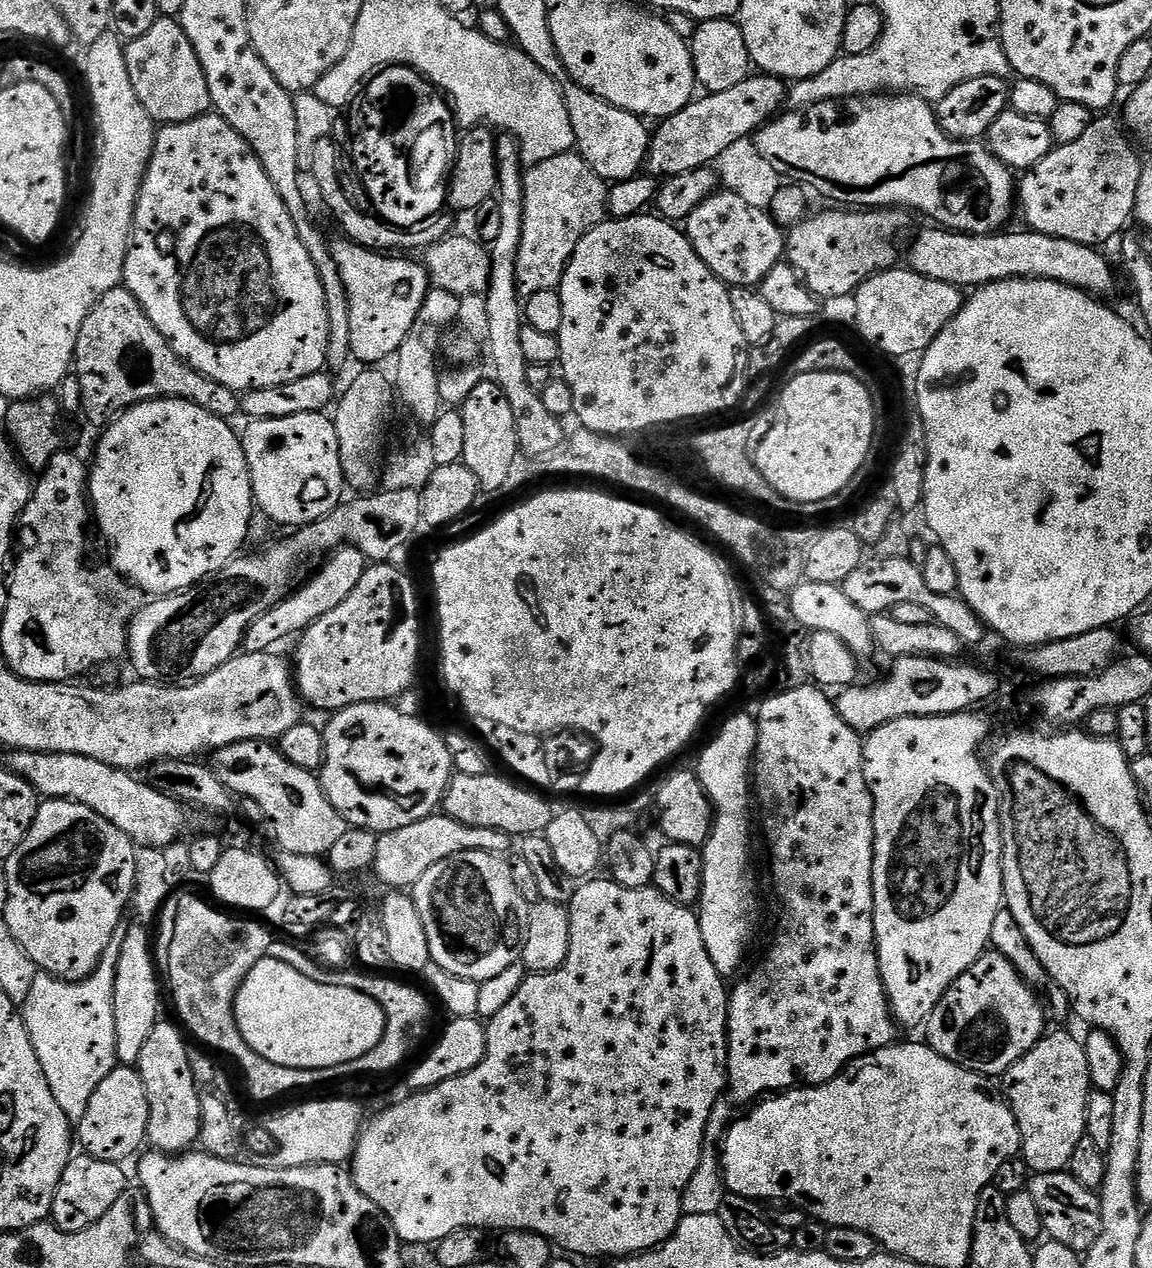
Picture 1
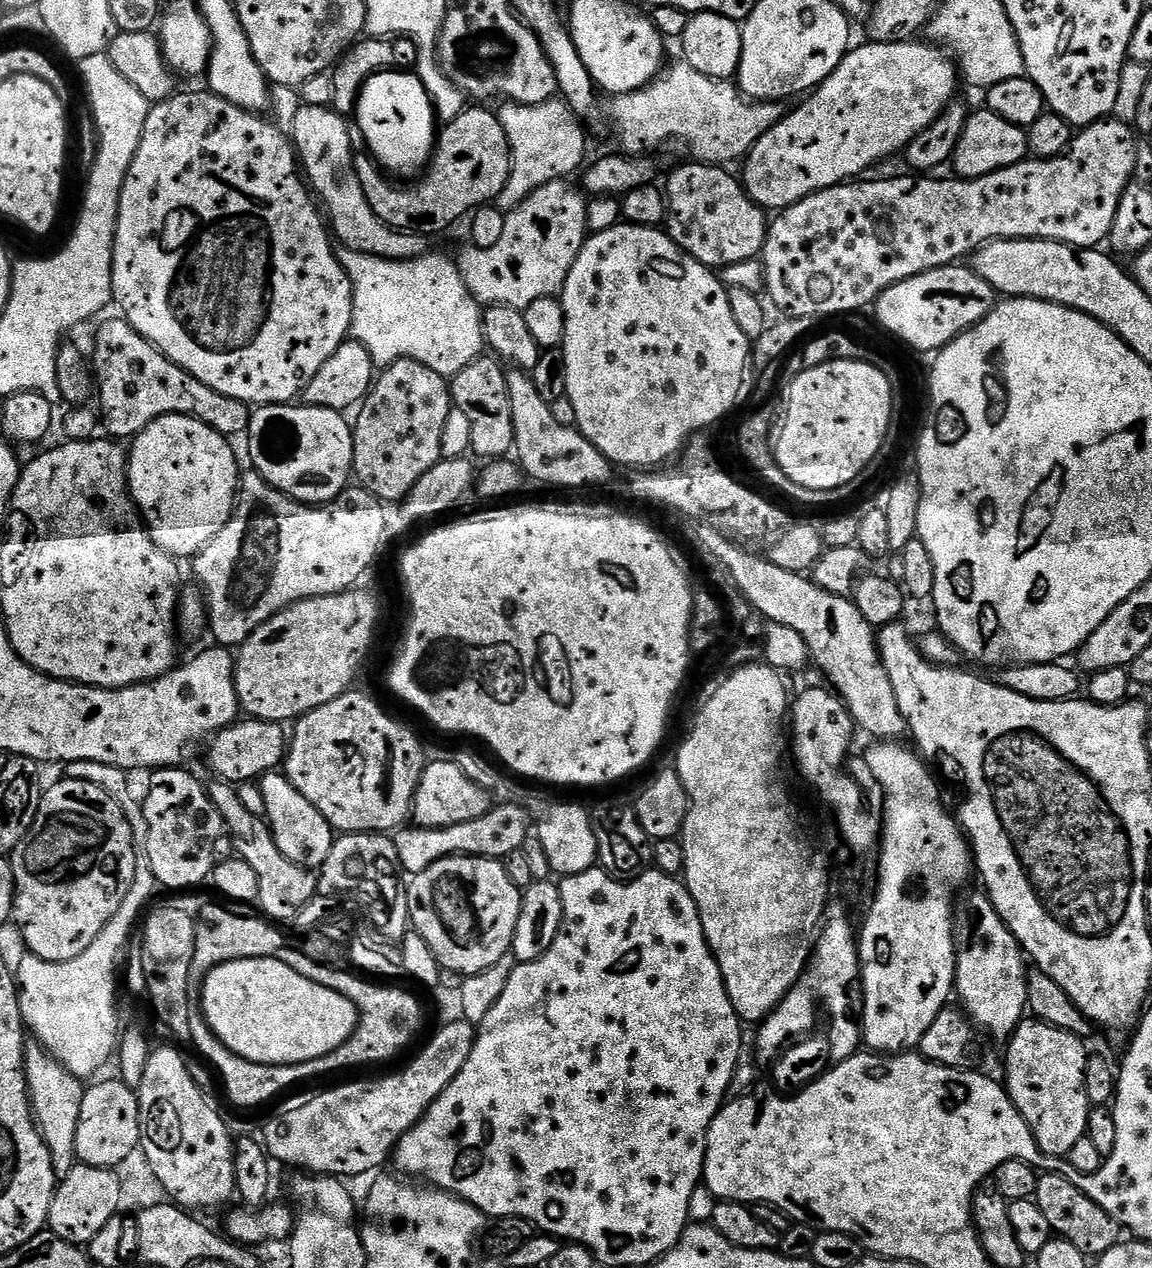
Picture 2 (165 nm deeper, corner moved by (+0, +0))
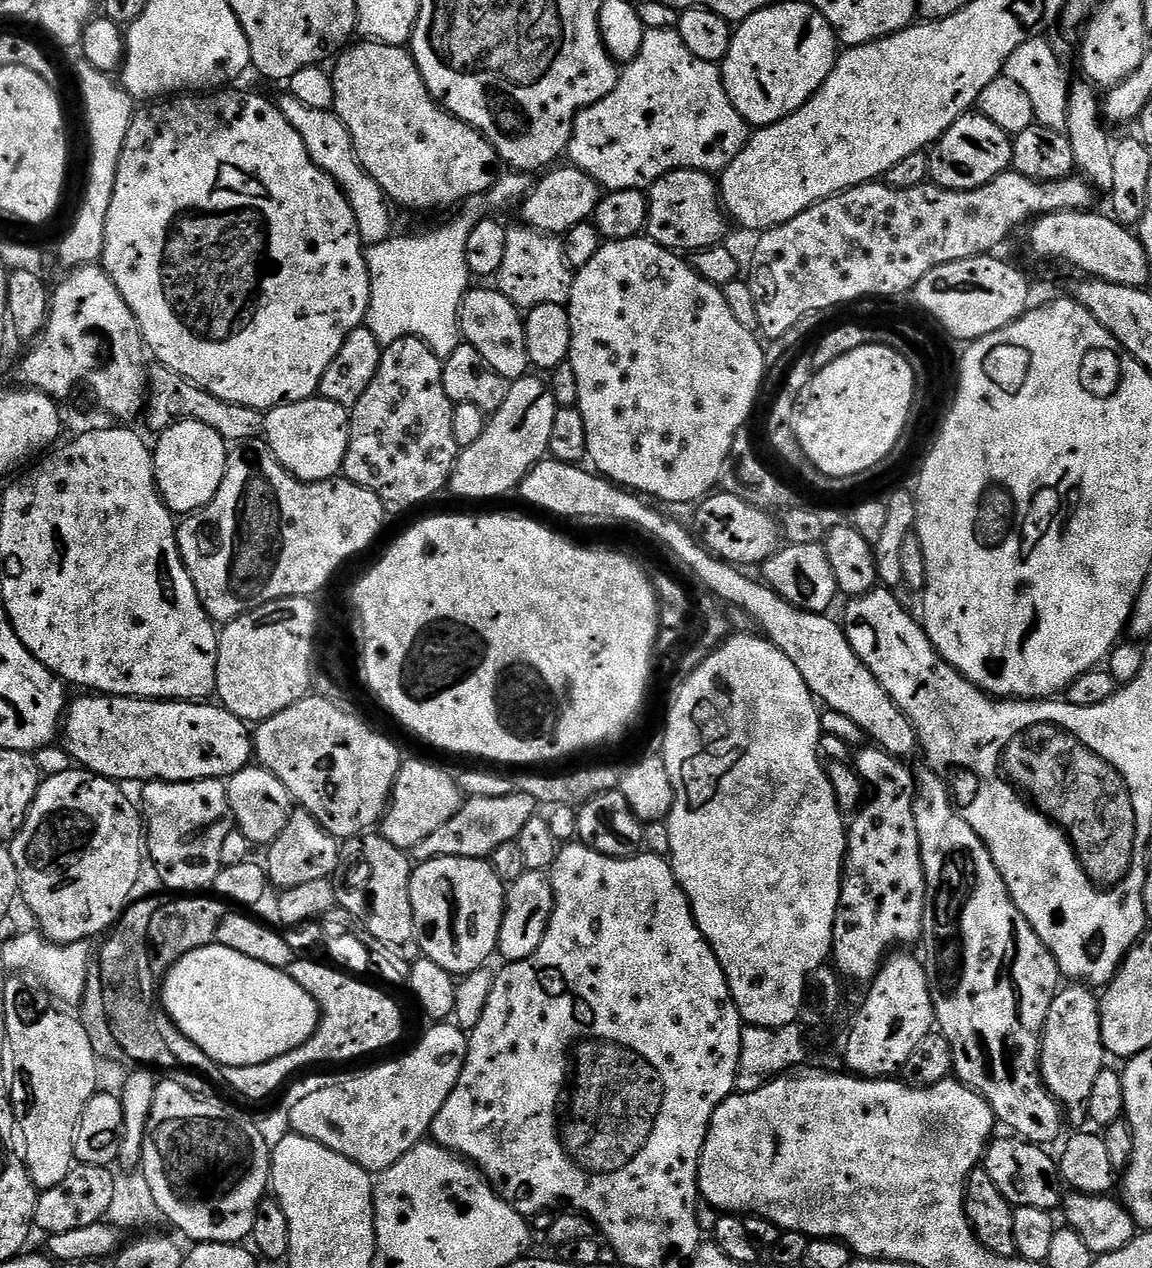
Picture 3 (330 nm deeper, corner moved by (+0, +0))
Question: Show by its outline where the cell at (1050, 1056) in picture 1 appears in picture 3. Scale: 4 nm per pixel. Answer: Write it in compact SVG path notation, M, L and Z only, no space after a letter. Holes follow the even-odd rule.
M1079 982L1061 987L1050 1014L1046 1014L1044 1037L1040 1040L1040 1076L1050 1094L1076 1120L1084 1120L1085 1109L1098 1074L1106 1066L1106 1053L1100 1029L1100 1001L1091 987Z

